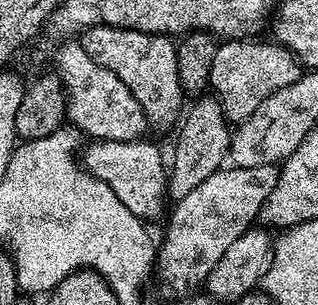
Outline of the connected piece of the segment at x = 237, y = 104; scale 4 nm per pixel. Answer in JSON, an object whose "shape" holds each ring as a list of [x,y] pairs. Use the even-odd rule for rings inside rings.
{"shape":[[[228,39],[217,44],[214,67],[210,67],[211,92],[232,123],[243,123],[268,96],[302,76],[302,66],[289,49],[275,43],[263,45],[256,40],[260,39]]]}

